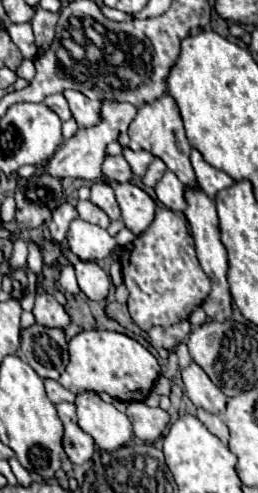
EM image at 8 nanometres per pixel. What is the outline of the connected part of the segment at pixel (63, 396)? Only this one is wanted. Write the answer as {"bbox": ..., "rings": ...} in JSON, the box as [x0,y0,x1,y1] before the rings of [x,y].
{"bbox":[45,380,75,404],"rings":[[[45,380],[45,392],[47,392],[47,398],[53,402],[53,404],[59,404],[59,402],[73,402],[75,400],[75,394],[71,394],[69,390],[65,390],[59,382],[55,380]]]}

